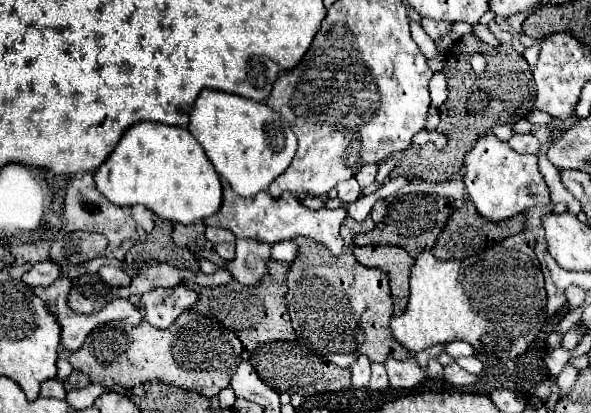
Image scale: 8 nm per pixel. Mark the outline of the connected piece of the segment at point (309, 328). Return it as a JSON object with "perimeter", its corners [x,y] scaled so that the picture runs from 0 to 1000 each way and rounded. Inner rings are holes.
{"perimeter":[[[623,521],[613,540],[596,535],[585,525],[582,550],[575,550],[575,569],[582,579],[582,603],[575,622],[562,622],[558,608],[521,579],[521,574],[501,574],[494,588],[504,598],[504,622],[487,651],[484,666],[484,743],[491,763],[491,782],[504,811],[504,826],[514,840],[528,840],[528,850],[538,850],[555,879],[575,879],[575,889],[592,889],[606,860],[633,855],[646,864],[667,864],[667,869],[687,869],[701,855],[687,850],[667,816],[657,792],[663,768],[663,719],[657,695],[657,671],[636,651],[636,695],[582,695],[582,637],[592,651],[619,651],[619,646],[592,646],[596,637],[596,603],[599,603],[599,574],[613,559],[629,559],[633,535]],[[579,705],[582,709],[562,709]],[[555,714],[562,714],[562,738],[555,743]],[[602,719],[606,719],[606,748],[602,748]],[[541,748],[552,748],[552,777],[545,772],[541,787]]]}

